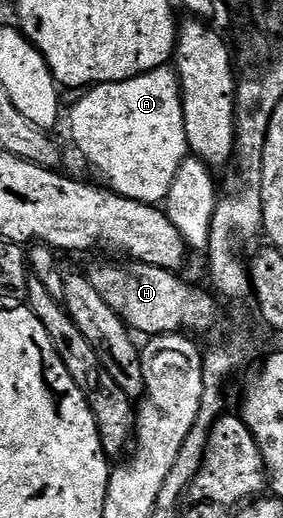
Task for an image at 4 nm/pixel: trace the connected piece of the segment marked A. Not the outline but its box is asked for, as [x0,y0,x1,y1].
[70,68,188,205]

